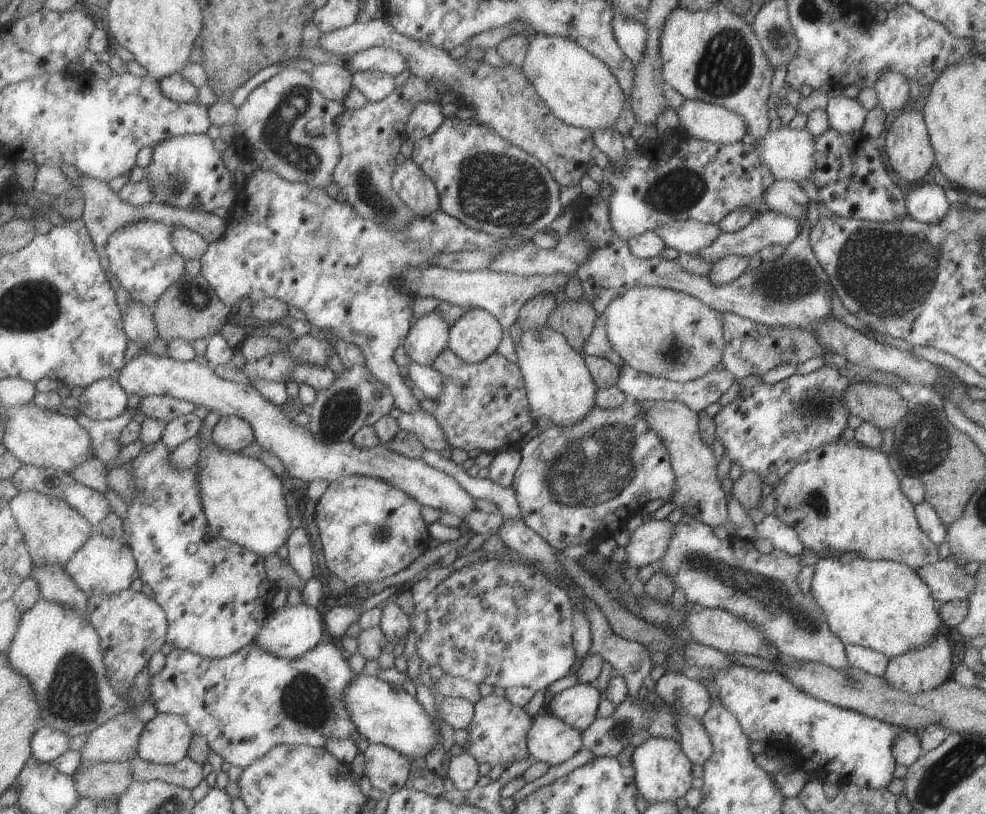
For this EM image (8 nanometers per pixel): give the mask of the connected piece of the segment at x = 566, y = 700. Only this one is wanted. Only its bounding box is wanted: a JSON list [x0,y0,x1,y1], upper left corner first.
[548,683,602,731]

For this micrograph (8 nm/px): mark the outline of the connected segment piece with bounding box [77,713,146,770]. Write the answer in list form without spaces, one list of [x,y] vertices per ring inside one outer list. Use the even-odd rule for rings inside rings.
[[[123,713],[118,717],[112,718],[109,722],[101,725],[97,730],[87,735],[87,740],[84,742],[84,747],[81,748],[80,756],[81,762],[77,770],[81,766],[91,763],[104,763],[109,761],[134,761],[138,757],[138,748],[140,745],[140,738],[146,723],[136,716]]]

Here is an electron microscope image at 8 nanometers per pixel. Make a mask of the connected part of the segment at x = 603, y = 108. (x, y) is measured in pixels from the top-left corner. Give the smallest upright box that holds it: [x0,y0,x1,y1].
[524,34,626,129]

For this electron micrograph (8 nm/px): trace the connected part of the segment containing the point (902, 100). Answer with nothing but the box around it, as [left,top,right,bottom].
[875,72,912,114]

